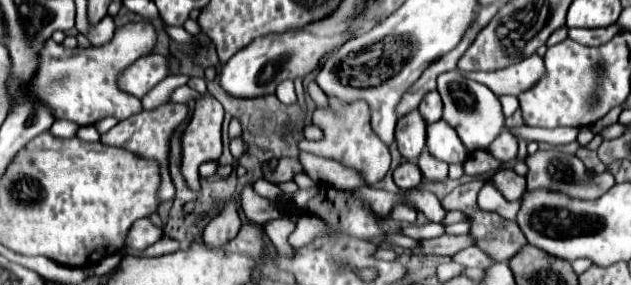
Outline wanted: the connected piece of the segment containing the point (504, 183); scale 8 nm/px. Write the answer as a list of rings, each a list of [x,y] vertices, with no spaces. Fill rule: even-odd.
[[[498,170],[494,176],[492,176],[492,182],[496,184],[496,188],[502,192],[502,196],[512,202],[512,200],[518,200],[522,198],[522,194],[526,192],[526,178],[518,176],[514,170]]]

